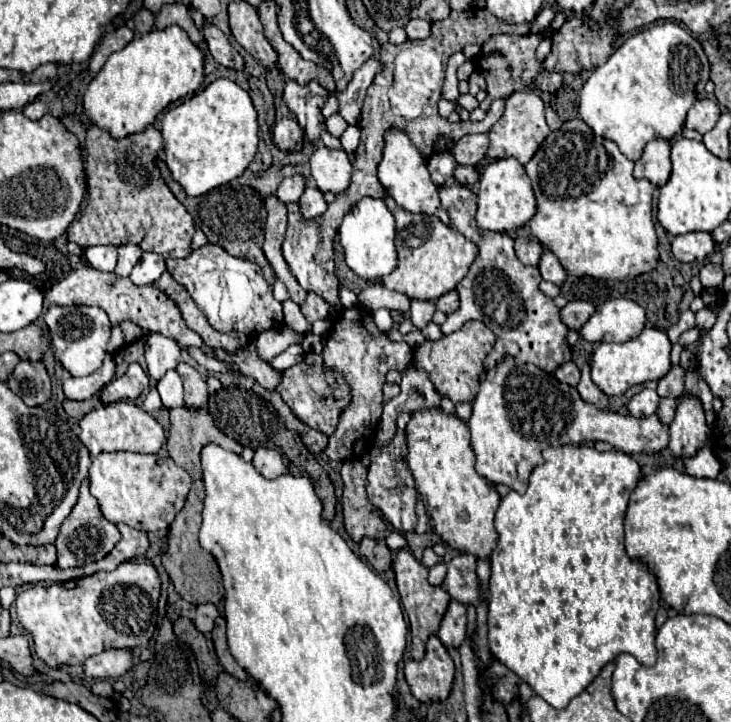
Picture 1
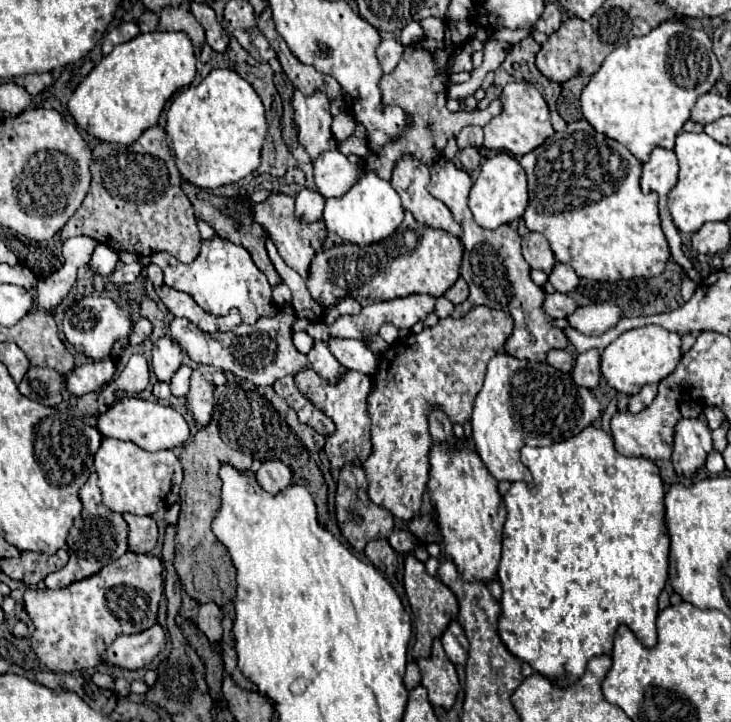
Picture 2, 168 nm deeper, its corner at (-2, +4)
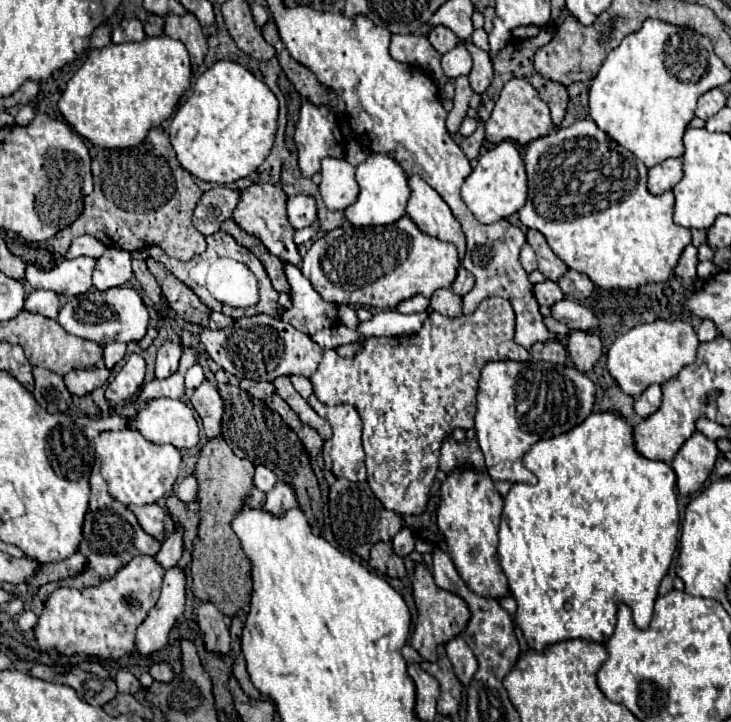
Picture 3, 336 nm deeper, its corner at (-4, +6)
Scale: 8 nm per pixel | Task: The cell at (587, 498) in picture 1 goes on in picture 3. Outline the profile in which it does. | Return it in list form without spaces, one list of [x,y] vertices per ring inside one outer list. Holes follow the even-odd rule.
[[[591,413],[581,425],[575,429],[551,437],[545,441],[537,441],[523,457],[523,465],[537,477],[537,485],[525,485],[525,483],[515,483],[511,485],[507,497],[505,497],[505,509],[501,517],[501,527],[499,527],[499,563],[503,573],[509,579],[509,593],[517,601],[517,613],[515,613],[515,623],[521,629],[527,645],[535,653],[543,653],[547,647],[569,641],[569,639],[585,639],[591,643],[607,643],[613,635],[615,629],[615,619],[617,619],[617,607],[627,605],[633,611],[633,621],[639,629],[647,629],[653,617],[653,605],[657,599],[657,589],[661,579],[667,575],[667,569],[673,561],[673,553],[677,549],[679,541],[679,511],[677,511],[677,497],[675,497],[675,473],[673,469],[663,463],[663,461],[651,461],[645,459],[635,451],[633,443],[633,433],[631,425],[627,425],[619,415],[615,413]]]

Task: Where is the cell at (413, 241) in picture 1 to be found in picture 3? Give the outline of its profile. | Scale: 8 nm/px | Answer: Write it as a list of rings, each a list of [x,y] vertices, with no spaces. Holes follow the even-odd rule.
[[[409,215],[385,227],[353,227],[353,225],[337,227],[327,235],[323,235],[321,239],[317,239],[305,253],[305,277],[311,281],[315,291],[325,301],[367,305],[367,307],[381,307],[381,309],[385,307],[395,309],[399,301],[413,297],[417,293],[431,297],[437,289],[451,287],[451,283],[457,277],[457,269],[459,269],[459,255],[455,245],[425,235],[411,221]]]

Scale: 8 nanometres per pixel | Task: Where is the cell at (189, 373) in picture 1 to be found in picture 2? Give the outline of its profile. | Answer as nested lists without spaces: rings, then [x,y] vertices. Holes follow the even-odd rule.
[[[193,371],[193,375],[191,375],[191,391],[187,395],[187,407],[189,407],[197,427],[205,427],[211,421],[213,405],[215,405],[213,389],[215,387],[209,381],[205,381],[199,371]]]

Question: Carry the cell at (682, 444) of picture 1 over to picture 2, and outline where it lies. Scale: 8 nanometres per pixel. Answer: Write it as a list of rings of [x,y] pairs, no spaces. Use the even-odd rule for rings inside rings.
[[[703,419],[679,421],[673,445],[673,467],[679,475],[693,477],[697,469],[705,465],[705,459],[711,449],[711,431]]]

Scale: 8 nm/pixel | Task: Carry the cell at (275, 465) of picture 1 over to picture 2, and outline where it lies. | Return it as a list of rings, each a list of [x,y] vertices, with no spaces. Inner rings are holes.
[[[265,461],[261,469],[255,473],[255,477],[259,485],[271,495],[277,495],[291,485],[291,471],[281,461]]]

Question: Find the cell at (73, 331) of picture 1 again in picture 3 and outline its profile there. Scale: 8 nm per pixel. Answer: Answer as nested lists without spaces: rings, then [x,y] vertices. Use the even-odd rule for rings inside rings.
[[[115,287],[115,289],[107,289],[107,291],[91,289],[83,295],[71,297],[61,307],[57,321],[59,321],[59,325],[63,325],[63,329],[67,333],[81,337],[81,339],[89,339],[89,341],[105,347],[115,341],[125,341],[125,343],[141,341],[147,331],[149,313],[135,289],[129,289],[129,287]]]

